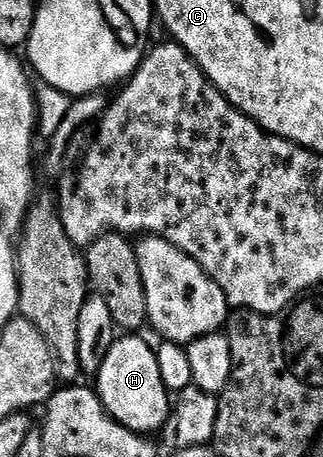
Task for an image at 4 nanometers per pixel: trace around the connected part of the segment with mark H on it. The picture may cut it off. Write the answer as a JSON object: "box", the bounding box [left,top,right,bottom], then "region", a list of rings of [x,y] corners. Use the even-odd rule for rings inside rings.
{"box":[95,335,171,435],"region":[[[121,335],[114,340],[107,351],[107,359],[103,359],[103,367],[95,375],[95,389],[100,394],[106,411],[131,432],[153,435],[156,429],[166,428],[171,417],[171,393],[166,389],[163,378],[159,373],[159,363],[154,346],[149,346],[141,335]]]}

